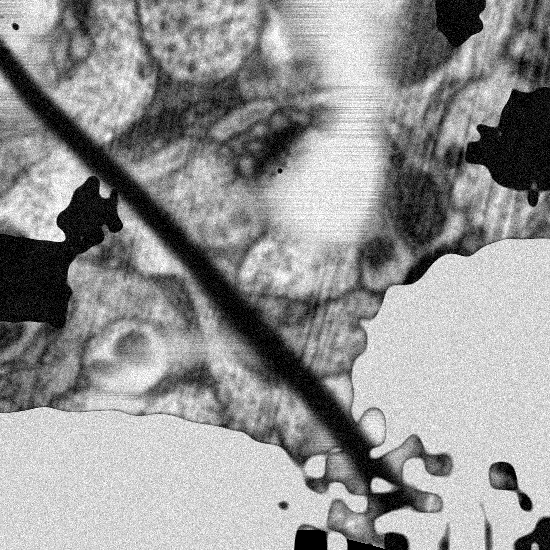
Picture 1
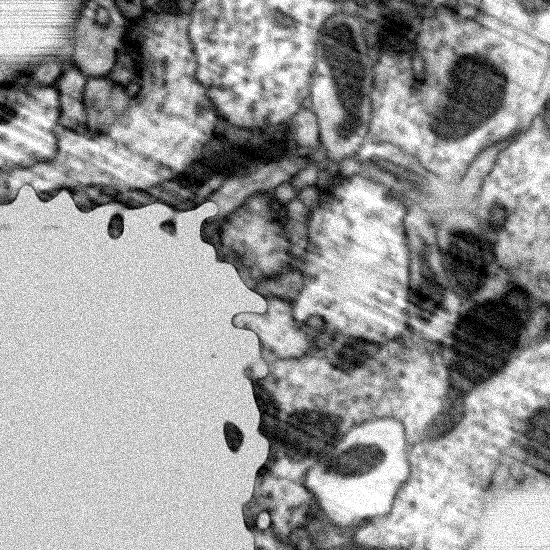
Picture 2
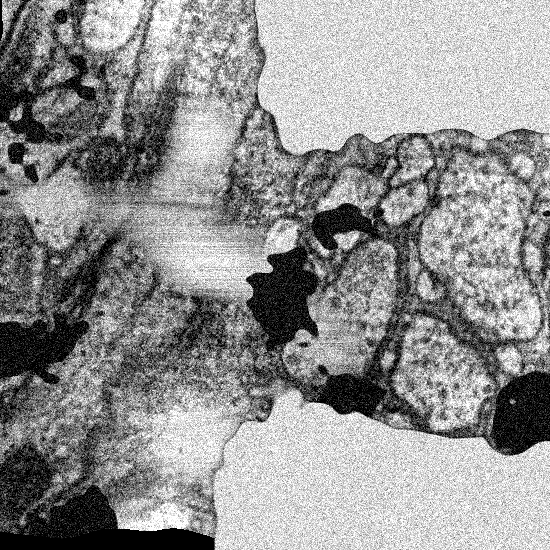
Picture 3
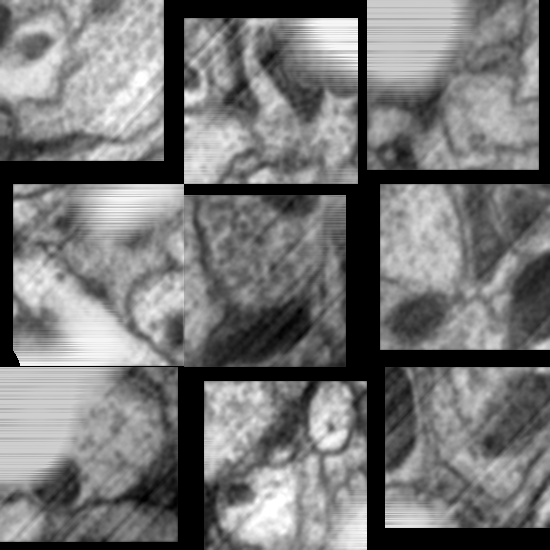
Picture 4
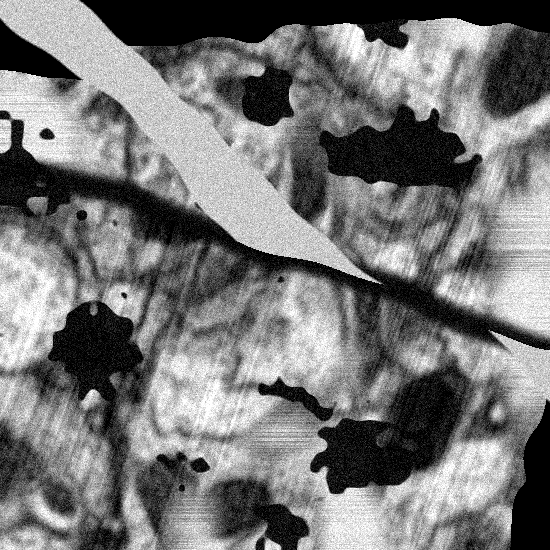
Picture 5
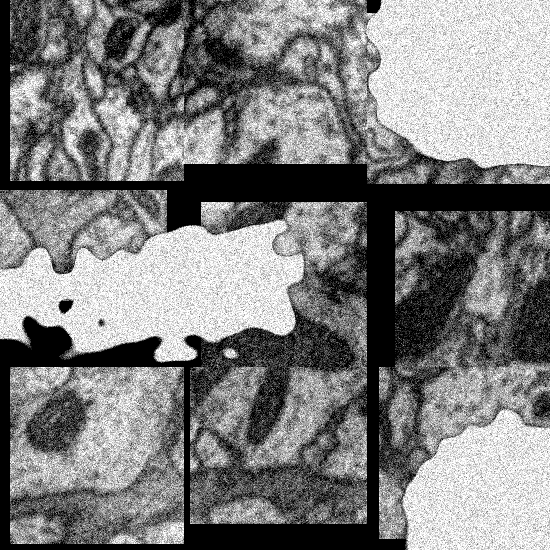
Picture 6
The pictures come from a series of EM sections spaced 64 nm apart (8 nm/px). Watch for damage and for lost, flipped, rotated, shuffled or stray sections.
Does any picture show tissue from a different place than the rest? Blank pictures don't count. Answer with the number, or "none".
3

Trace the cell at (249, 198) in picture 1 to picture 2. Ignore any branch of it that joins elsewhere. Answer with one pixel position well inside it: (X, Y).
(255, 232)

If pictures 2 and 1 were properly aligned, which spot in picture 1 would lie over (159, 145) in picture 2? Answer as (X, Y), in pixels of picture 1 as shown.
(102, 107)

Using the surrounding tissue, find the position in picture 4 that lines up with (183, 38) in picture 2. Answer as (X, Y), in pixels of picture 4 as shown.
(191, 223)

